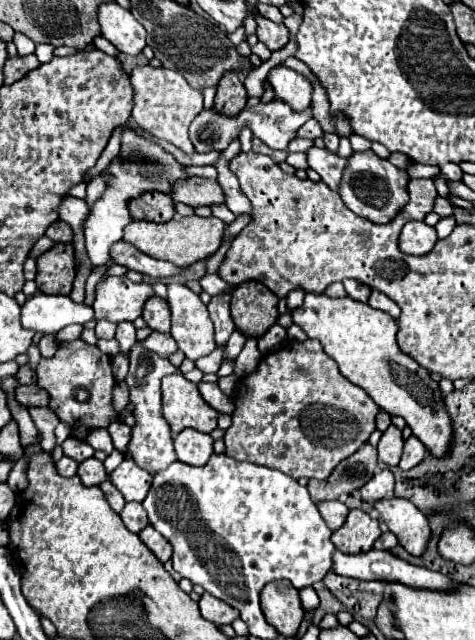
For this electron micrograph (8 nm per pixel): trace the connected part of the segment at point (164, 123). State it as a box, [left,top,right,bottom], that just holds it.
[130,65,202,153]

